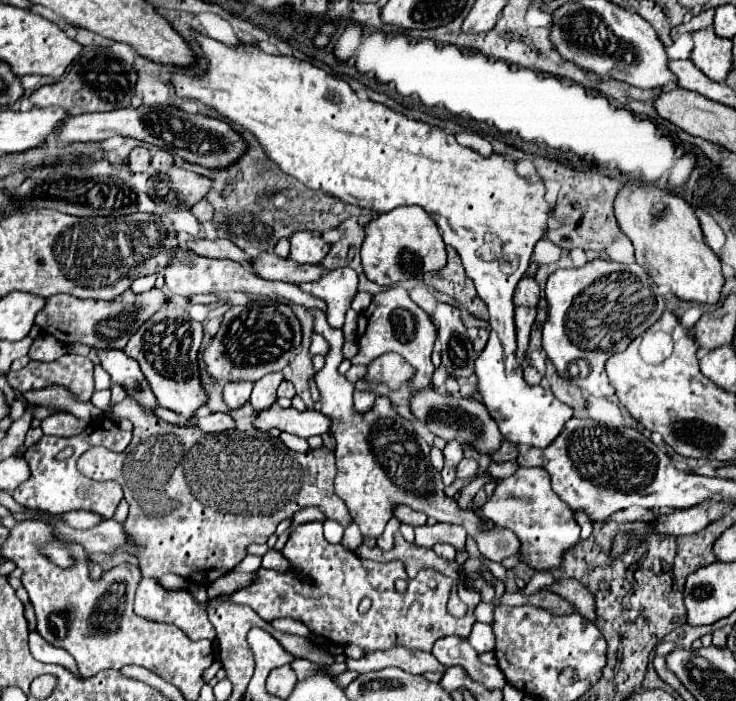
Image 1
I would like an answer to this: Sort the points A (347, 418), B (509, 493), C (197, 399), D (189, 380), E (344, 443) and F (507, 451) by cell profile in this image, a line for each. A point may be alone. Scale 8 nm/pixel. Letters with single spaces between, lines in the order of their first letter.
A E
B
C D
F

